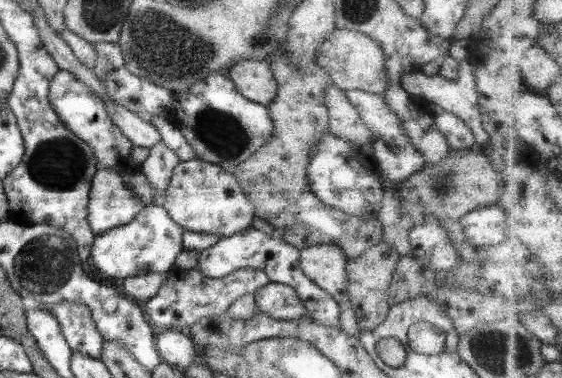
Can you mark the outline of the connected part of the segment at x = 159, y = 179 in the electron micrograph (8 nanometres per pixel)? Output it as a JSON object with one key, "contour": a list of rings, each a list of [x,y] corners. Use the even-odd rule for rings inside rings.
{"contour":[[[162,140],[149,147],[149,155],[141,164],[142,173],[155,189],[156,198],[164,199],[165,189],[170,185],[172,171],[181,159]]]}

